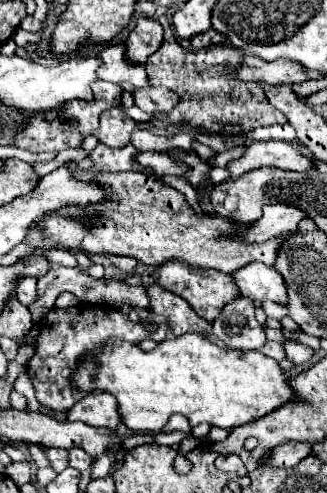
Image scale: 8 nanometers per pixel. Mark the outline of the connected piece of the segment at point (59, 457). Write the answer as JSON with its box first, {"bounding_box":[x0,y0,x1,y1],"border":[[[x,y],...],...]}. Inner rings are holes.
{"bounding_box":[47,448,69,472],"border":[[[49,448],[47,450],[47,458],[51,462],[51,468],[55,472],[61,472],[69,466],[69,460],[67,460],[67,450],[61,450],[61,448]]]}

